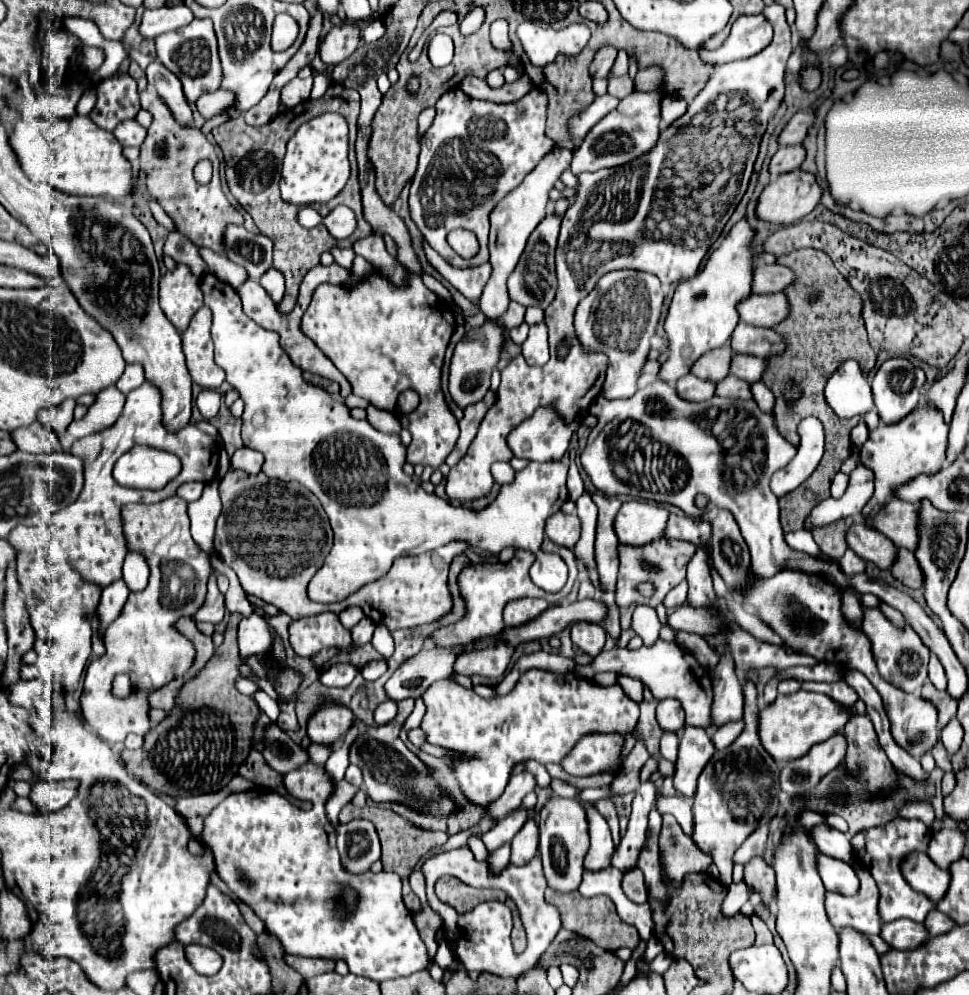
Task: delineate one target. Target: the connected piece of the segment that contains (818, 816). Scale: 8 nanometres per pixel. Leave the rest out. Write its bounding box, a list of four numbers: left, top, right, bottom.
[798,811,826,827]

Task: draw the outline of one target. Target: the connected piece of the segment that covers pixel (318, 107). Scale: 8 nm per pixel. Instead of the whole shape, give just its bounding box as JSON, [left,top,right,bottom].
[212,83,372,313]

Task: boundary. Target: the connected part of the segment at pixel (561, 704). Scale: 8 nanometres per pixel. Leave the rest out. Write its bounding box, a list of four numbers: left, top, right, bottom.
[420,669,640,805]

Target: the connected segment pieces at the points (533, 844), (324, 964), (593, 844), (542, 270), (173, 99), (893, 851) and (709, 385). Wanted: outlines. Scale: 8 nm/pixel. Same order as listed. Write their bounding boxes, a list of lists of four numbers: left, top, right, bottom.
[[510,819,538,865],[286,955,334,979],[584,813,614,871],[508,215,560,309],[146,61,194,127],[852,819,935,923],[676,373,716,401]]

